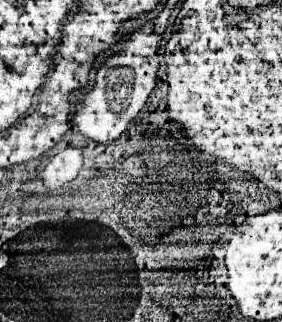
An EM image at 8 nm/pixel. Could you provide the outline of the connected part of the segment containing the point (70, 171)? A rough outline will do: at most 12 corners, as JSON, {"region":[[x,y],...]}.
{"region":[[85,148],[55,154],[41,176],[49,190],[71,182],[83,166]]}

